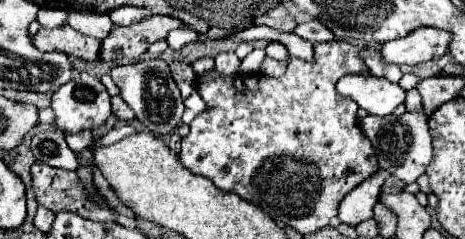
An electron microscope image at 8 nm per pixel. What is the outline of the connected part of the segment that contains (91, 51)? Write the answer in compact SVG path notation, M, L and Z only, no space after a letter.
M63 26L63 28L55 28L55 30L39 28L39 32L33 36L33 46L41 52L57 50L67 56L77 56L81 60L95 62L95 60L99 60L101 42L93 40L89 36L83 36L81 32L77 32L69 26Z

